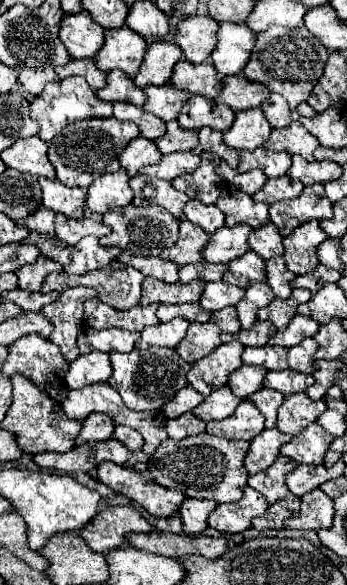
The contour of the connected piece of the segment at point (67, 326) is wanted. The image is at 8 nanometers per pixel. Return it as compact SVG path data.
M69 288L59 294L59 298L45 306L41 312L53 322L55 330L49 340L59 346L63 358L67 362L79 356L77 336L83 325L83 303L87 298L95 298L97 292L93 288Z

